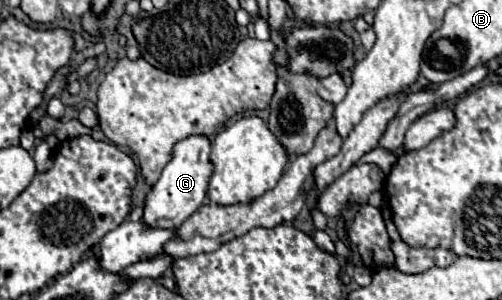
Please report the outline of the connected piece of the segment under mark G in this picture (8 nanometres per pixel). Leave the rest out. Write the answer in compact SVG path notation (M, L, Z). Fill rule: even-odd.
M191 136L175 144L171 162L163 168L159 180L149 188L145 196L143 224L147 228L175 230L203 204L205 194L207 194L209 176L211 176L209 150L211 150L211 142L207 136Z

